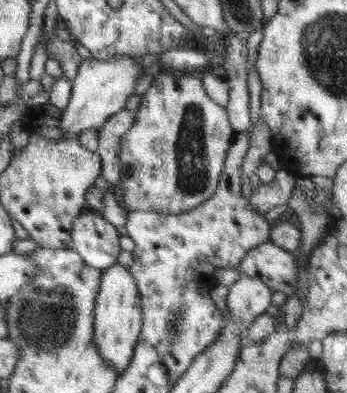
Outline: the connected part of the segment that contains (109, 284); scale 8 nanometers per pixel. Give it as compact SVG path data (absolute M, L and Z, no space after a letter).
M116 262L104 269L94 312L94 342L106 365L116 369L119 376L130 365L141 332L143 313L140 296L128 266Z

